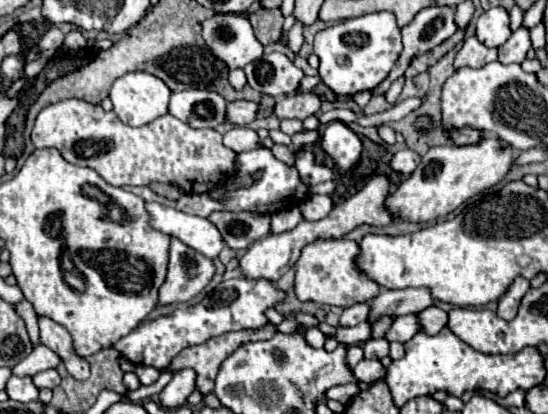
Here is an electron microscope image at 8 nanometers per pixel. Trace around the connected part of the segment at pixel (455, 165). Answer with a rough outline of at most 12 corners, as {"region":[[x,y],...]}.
{"region":[[498,137],[432,147],[386,199],[398,219],[446,217],[500,183]]}

